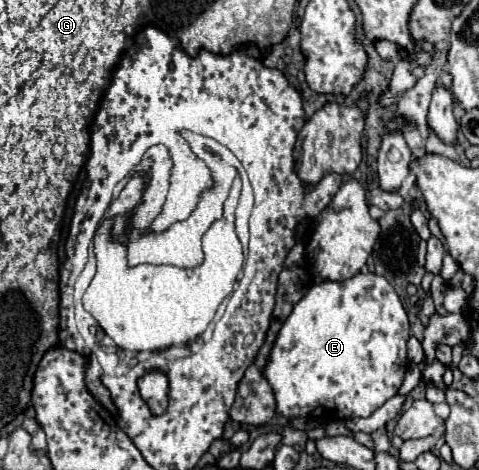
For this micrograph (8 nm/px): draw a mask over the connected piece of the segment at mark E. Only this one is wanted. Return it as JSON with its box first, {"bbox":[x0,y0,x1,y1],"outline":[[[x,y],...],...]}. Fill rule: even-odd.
{"bbox":[263,273,409,425],"outline":[[[357,273],[347,281],[323,281],[313,285],[281,325],[263,369],[263,377],[275,393],[277,413],[285,419],[307,417],[323,425],[351,417],[369,417],[385,401],[397,395],[401,387],[407,369],[409,337],[407,313],[399,295],[385,277],[375,273]]]}

